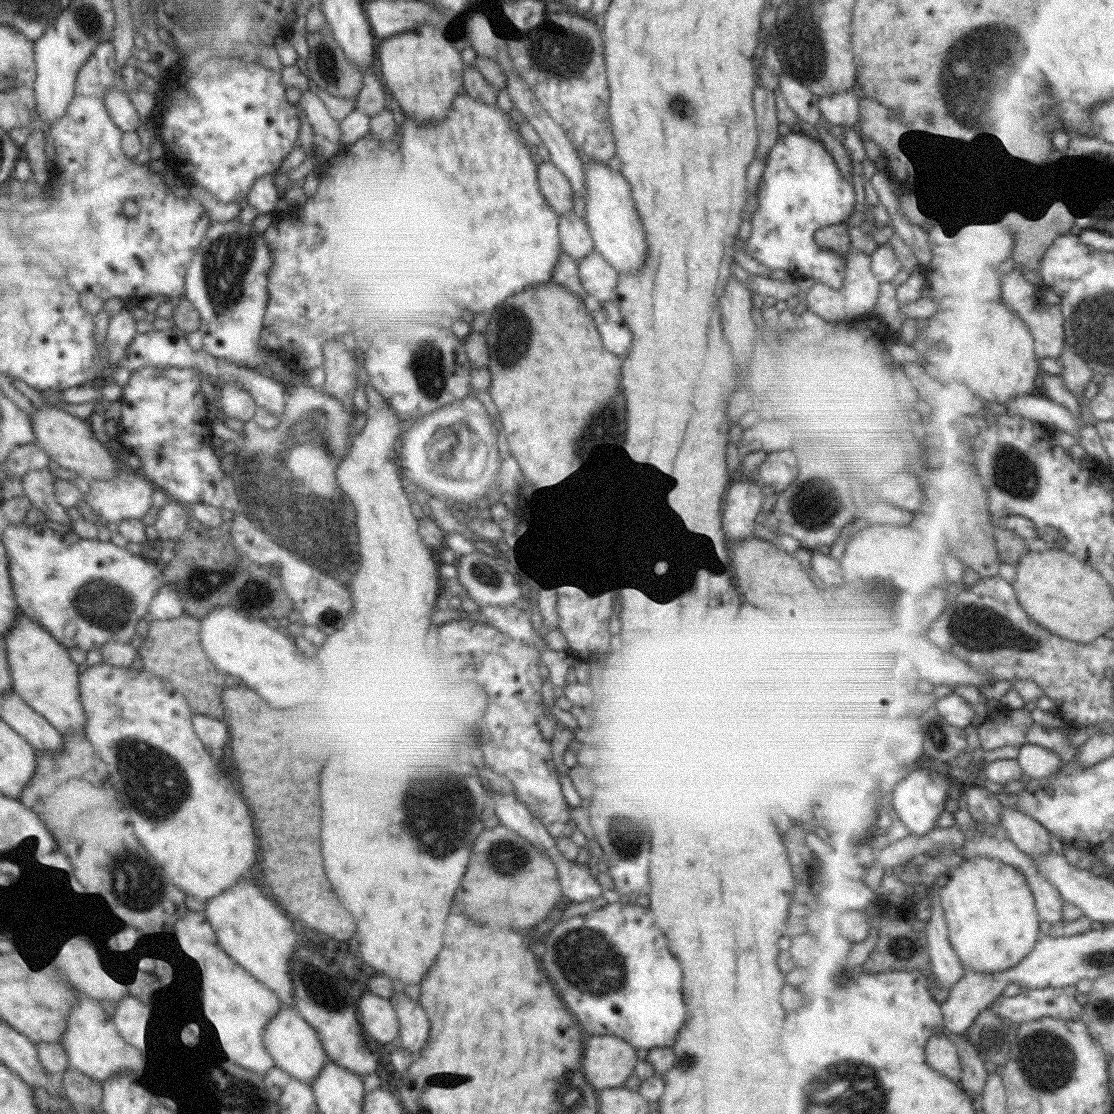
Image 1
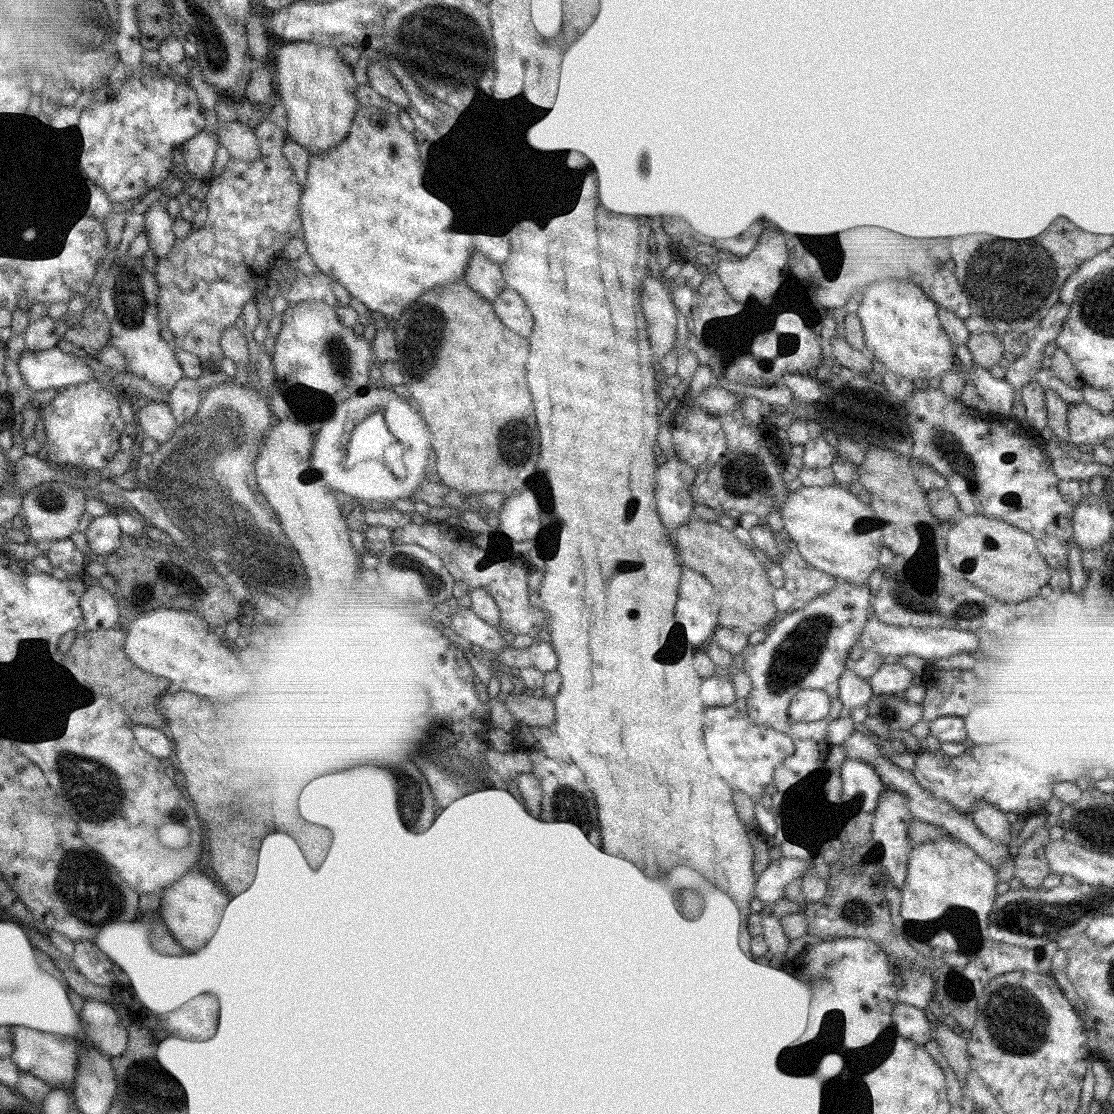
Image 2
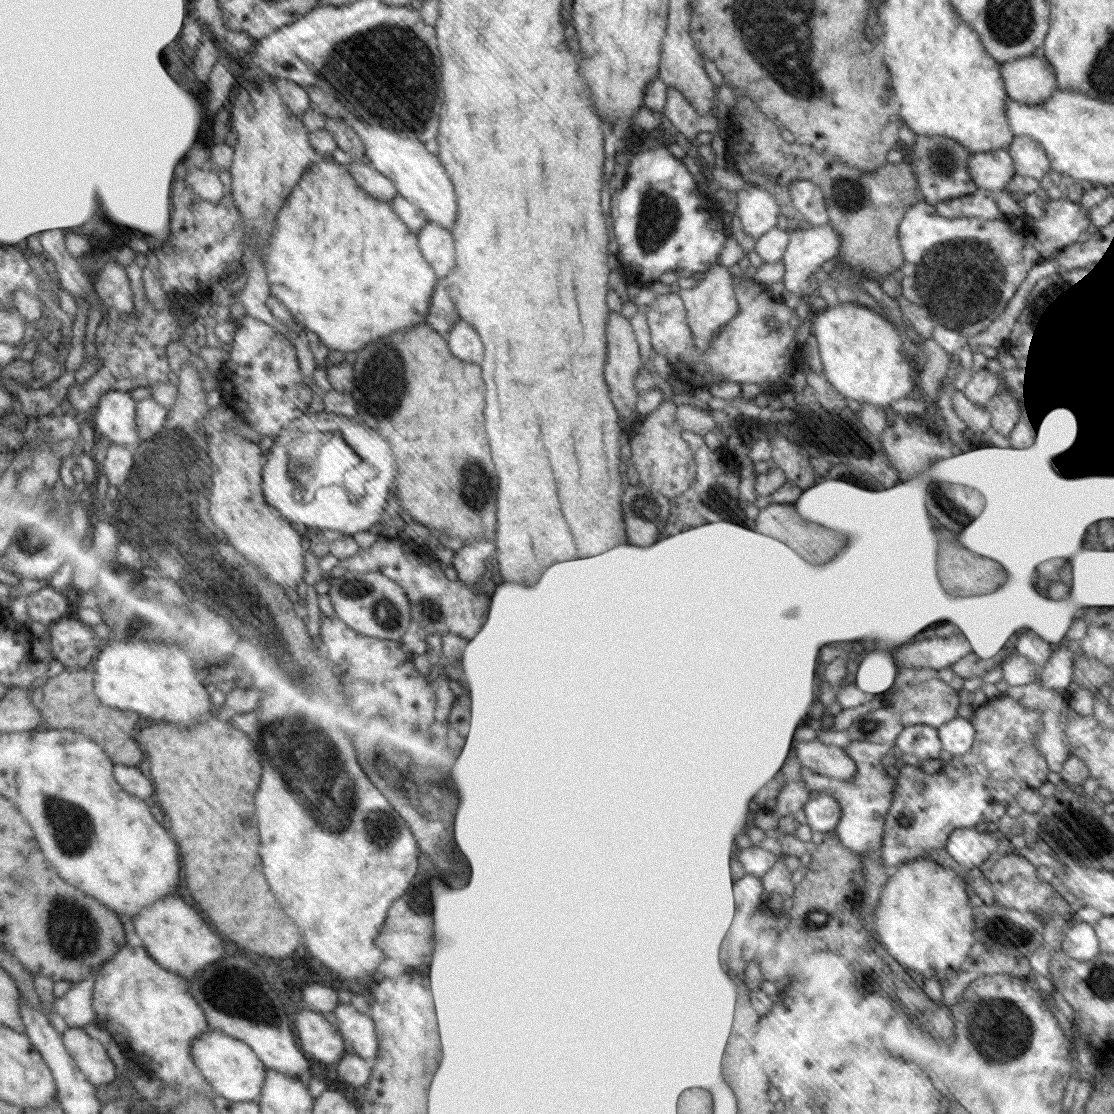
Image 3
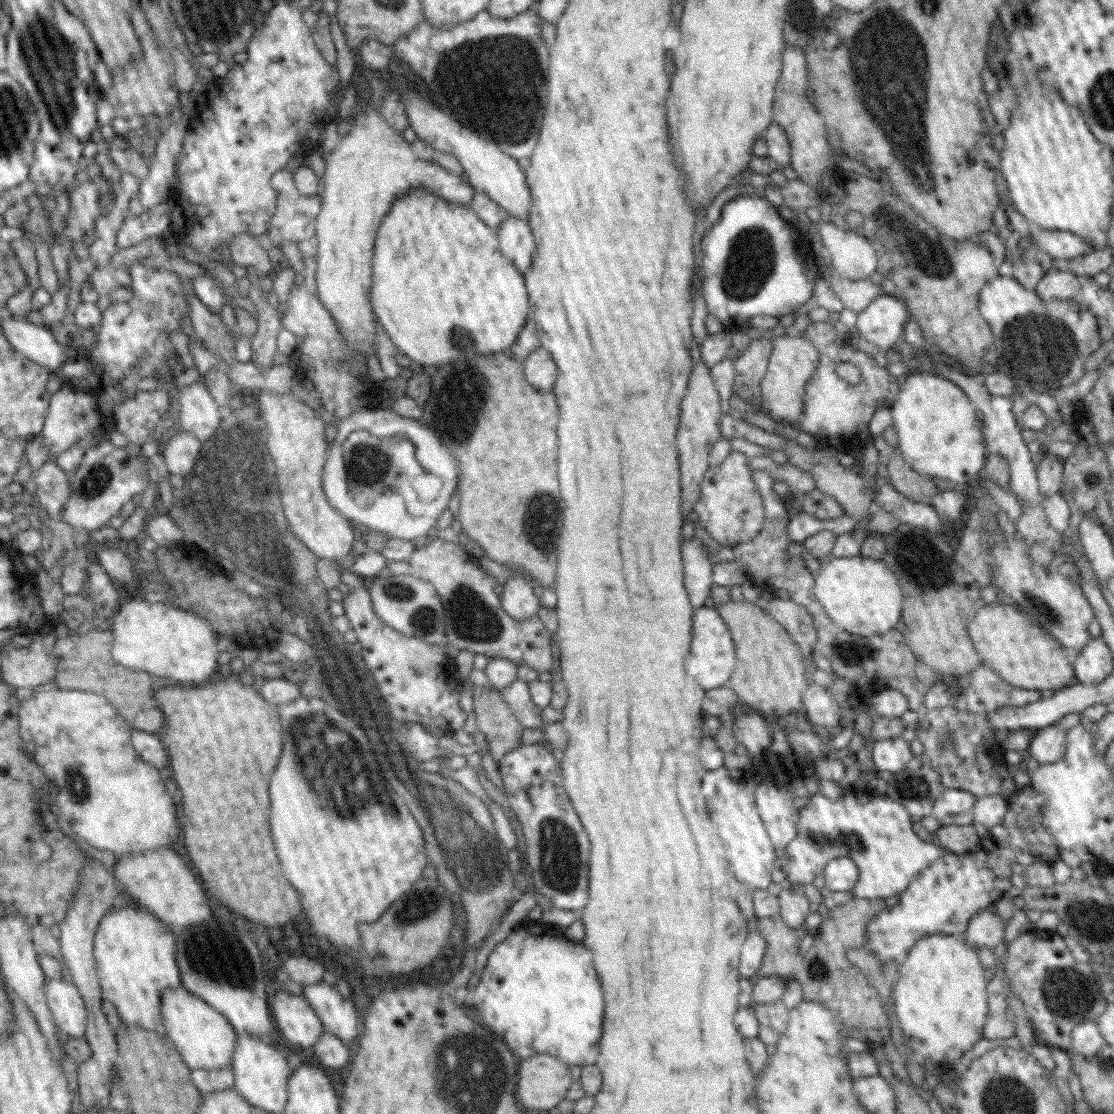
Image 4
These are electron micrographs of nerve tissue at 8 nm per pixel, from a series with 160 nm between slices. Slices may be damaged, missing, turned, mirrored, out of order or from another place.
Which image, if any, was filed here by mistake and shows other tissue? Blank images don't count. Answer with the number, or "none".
none

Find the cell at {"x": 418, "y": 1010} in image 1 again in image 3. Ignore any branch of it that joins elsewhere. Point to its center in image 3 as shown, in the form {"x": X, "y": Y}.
{"x": 358, "y": 1031}

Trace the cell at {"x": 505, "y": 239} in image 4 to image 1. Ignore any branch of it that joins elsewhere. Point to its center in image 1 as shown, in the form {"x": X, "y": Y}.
{"x": 597, "y": 278}

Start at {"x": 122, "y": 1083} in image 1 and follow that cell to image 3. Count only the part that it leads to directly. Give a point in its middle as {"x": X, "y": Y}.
{"x": 78, "y": 1097}

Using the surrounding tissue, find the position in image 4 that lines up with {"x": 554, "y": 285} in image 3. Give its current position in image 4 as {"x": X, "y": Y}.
{"x": 638, "y": 314}

